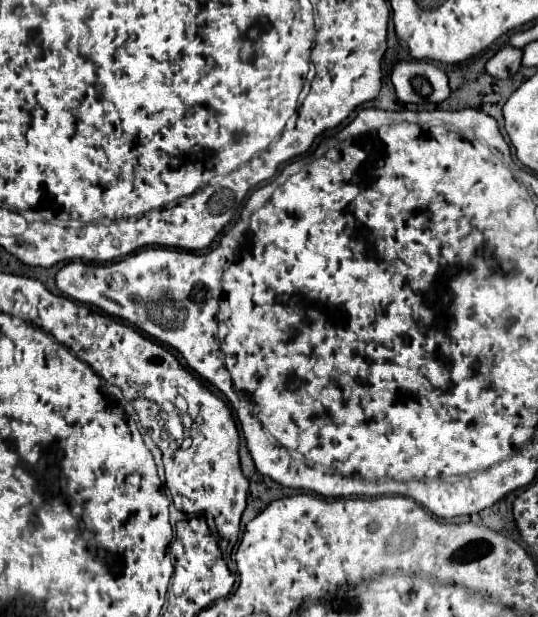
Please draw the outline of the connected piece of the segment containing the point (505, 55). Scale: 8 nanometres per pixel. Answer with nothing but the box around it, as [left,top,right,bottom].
[486,46,522,80]

